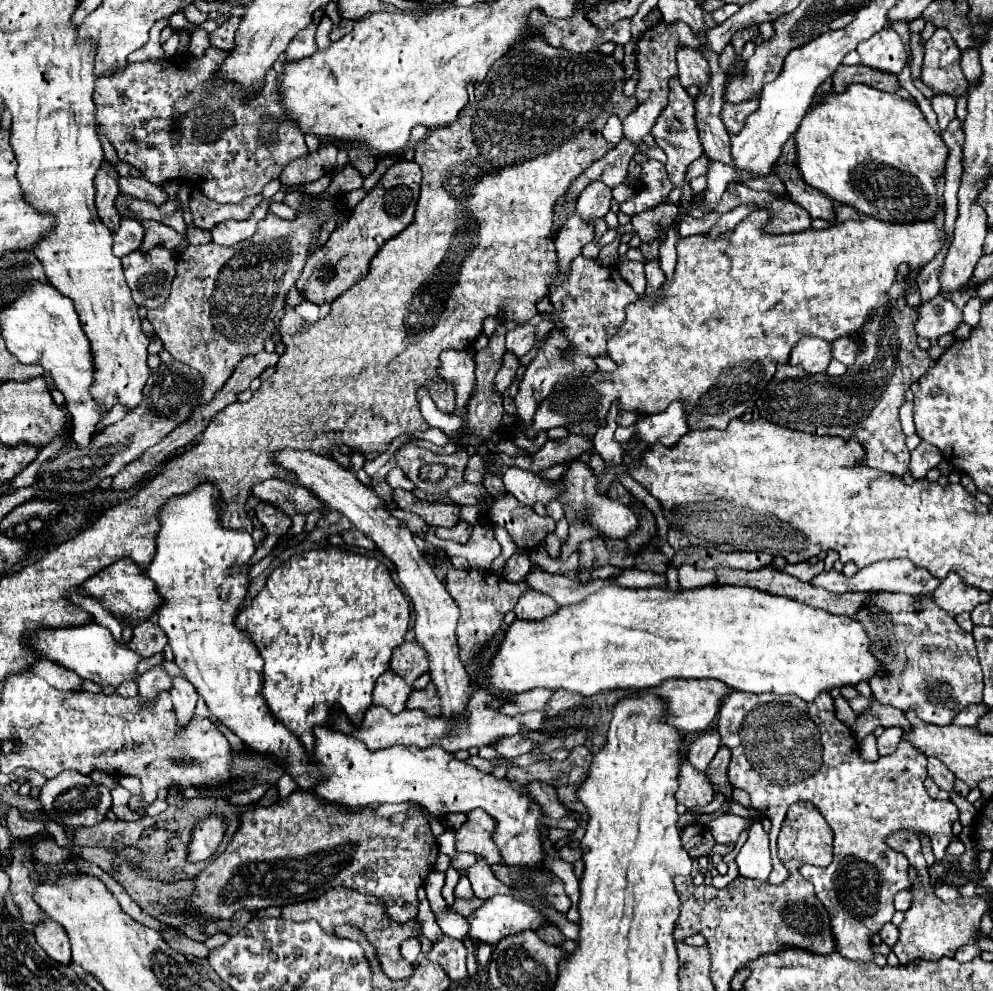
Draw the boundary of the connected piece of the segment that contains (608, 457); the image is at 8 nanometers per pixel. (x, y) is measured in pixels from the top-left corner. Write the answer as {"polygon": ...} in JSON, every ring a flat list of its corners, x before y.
{"polygon":[[606,418,606,426,598,428,598,432,594,436,594,450,602,456,604,462,612,462,615,466,620,466,623,461,622,444,612,440,616,428,618,428,616,420,608,420]]}

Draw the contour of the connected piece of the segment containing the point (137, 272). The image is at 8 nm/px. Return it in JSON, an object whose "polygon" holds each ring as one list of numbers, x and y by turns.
{"polygon":[[152,248,148,254,150,256,140,252,126,254,122,266,134,302,152,310,160,308,170,294,170,284,176,274,176,258,164,248]]}

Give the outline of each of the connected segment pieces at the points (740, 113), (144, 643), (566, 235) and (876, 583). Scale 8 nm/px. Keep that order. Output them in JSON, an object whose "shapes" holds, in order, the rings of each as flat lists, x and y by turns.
{"shapes":[[[752,98,750,102,742,102,742,104,730,104,730,102,724,102,724,108,722,108,722,122,726,124,726,130,730,134,738,134,742,128,744,128,744,120,748,114,752,114,752,110,756,110,758,106,758,98]],[[150,620,134,626,134,636,128,642,128,648,144,658,154,656,158,652,164,650,164,646,168,644,166,634,162,632,162,628]],[[572,214,554,240,558,260,556,260,556,276,552,278,548,288,556,286,556,282,564,282,564,278,568,278,572,260,576,256,580,256,582,248,592,240,594,240,594,228,588,222,584,222,578,214]],[[902,558,902,560,882,560,882,562,876,562,864,570,858,570,856,576,848,578,844,576,842,572,836,572,836,570,830,570,830,572,822,572,818,574,816,578,810,580,812,586,820,586,820,588,826,588,830,592,836,592,836,594,846,594,846,592,878,592,878,590,886,590,886,592,904,592,904,594,932,594,934,588,940,584,938,578,934,578,928,570,924,568,918,568,914,566,910,560]]]}

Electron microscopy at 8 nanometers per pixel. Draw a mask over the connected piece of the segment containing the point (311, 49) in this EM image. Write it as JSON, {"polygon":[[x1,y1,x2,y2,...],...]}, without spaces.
{"polygon":[[312,22,312,26,308,26,300,34,296,34,296,38,290,42,290,46,286,50,286,60,288,62,308,58,308,56,312,56,318,50,316,48,316,40,314,40,316,28,318,28,318,22]]}

